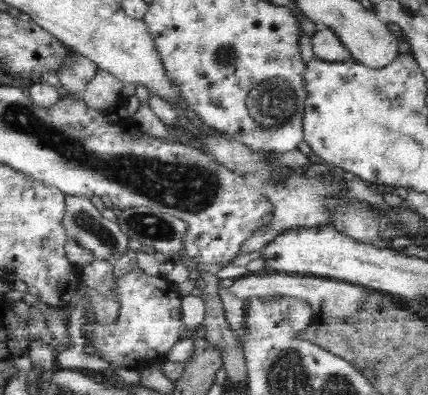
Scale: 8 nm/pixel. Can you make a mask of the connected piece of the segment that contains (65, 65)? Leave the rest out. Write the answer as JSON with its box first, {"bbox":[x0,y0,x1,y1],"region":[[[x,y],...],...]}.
{"bbox":[57,47,99,93],"region":[[[67,47],[68,54],[60,63],[57,76],[62,85],[72,93],[82,93],[88,82],[91,82],[99,72],[99,67],[88,56],[74,48]]]}

